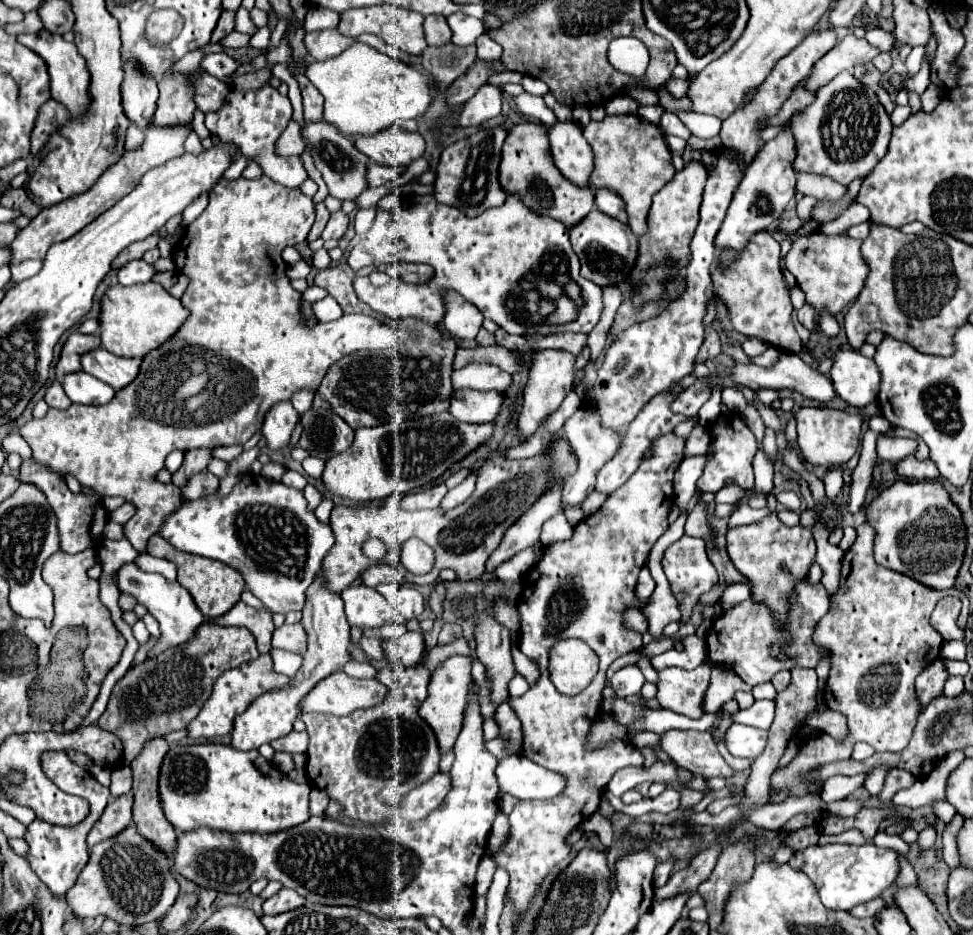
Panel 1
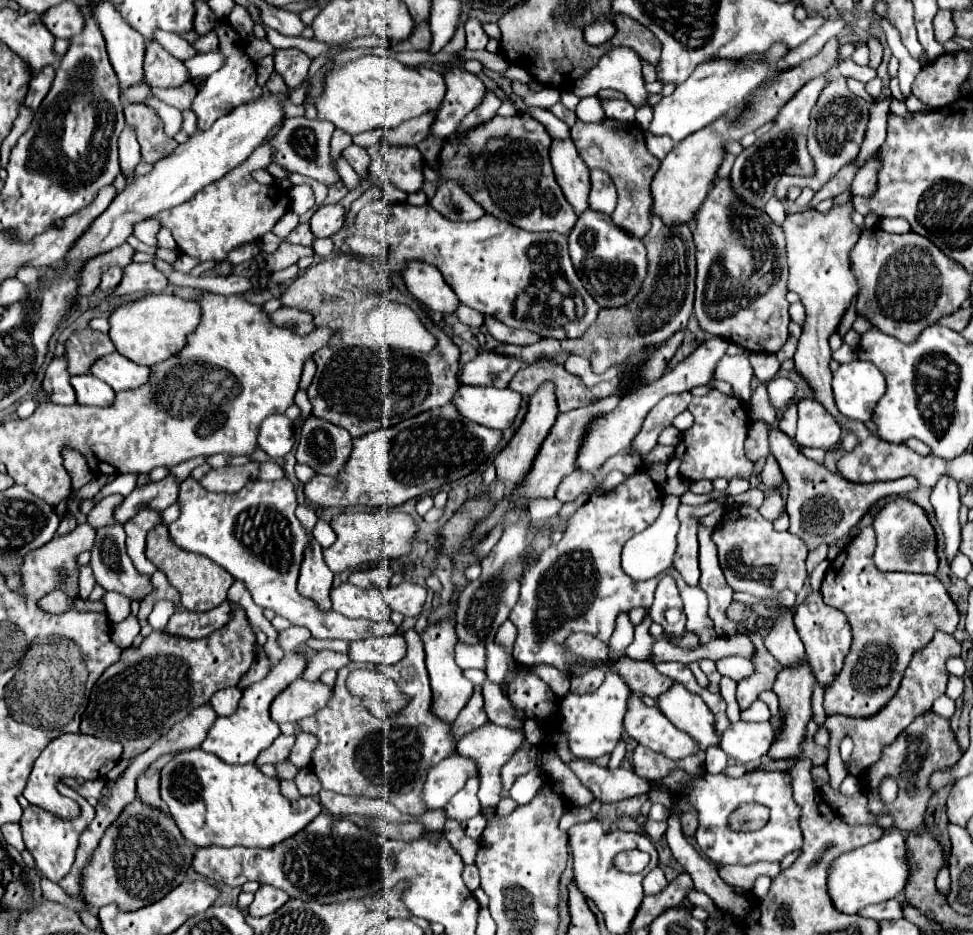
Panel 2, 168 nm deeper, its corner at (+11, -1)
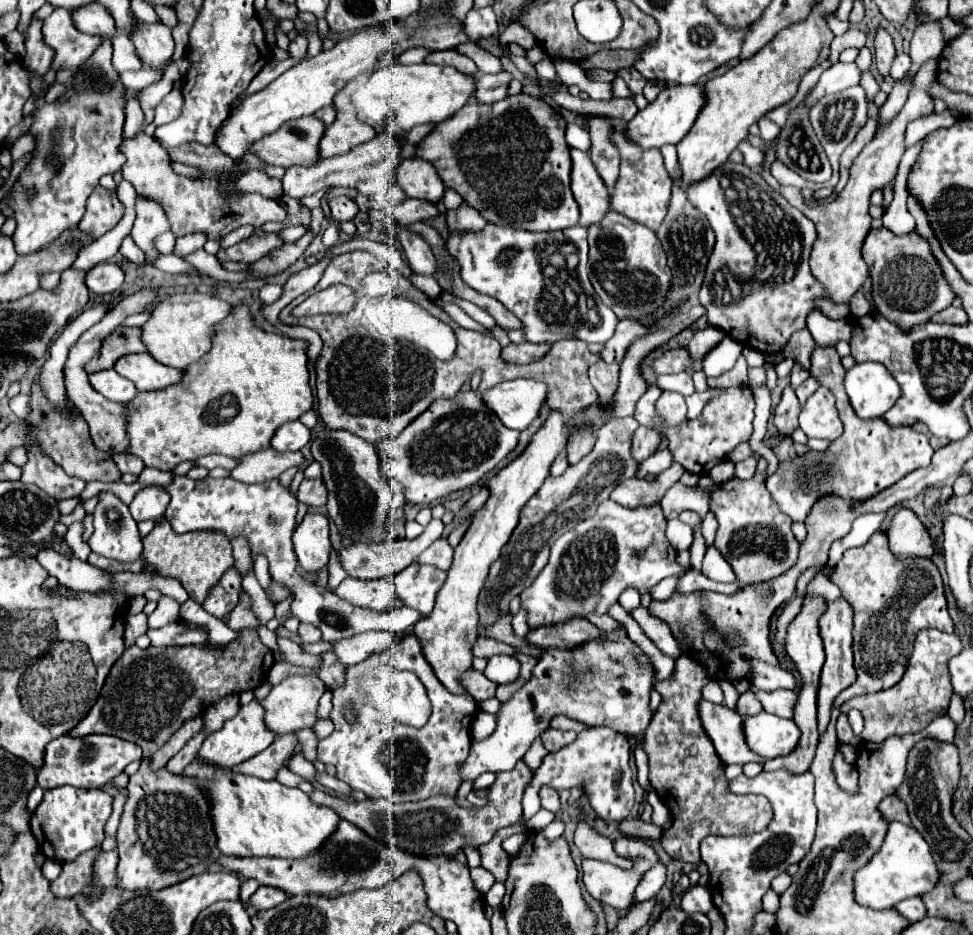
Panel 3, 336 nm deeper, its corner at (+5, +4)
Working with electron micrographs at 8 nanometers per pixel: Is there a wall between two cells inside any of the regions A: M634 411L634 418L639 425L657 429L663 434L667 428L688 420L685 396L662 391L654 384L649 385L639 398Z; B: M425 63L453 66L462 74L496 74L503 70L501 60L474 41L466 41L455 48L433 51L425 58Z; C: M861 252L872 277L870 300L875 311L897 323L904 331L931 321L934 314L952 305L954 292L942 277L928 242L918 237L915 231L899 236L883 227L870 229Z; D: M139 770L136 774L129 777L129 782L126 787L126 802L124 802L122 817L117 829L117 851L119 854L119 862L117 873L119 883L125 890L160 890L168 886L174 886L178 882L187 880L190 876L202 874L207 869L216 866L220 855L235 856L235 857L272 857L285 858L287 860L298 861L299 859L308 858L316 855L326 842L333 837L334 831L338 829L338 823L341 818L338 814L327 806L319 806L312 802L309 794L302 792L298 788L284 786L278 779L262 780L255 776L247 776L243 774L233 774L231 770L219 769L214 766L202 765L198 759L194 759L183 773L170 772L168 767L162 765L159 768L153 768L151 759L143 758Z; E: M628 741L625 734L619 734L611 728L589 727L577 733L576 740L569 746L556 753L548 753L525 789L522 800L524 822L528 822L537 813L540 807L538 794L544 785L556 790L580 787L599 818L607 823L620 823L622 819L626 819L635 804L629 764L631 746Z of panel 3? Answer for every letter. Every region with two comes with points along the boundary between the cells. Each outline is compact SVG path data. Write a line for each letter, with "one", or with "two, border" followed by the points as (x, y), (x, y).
A: two, border (662, 391), (656, 399), (654, 408), (664, 420), (666, 428)
B: two, border (454, 49), (467, 55), (475, 63), (479, 73)
C: one
D: two, border (183, 774), (191, 775), (206, 792), (210, 802), (216, 846), (221, 854)
E: one

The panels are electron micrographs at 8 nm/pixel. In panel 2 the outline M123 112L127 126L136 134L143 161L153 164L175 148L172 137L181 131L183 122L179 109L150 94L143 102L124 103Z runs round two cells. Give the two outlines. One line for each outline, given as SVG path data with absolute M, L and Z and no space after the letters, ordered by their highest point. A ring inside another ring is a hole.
M151 94L147 96L143 102L146 103L148 107L152 107L152 109L158 113L158 118L164 125L166 135L173 137L181 131L180 129L183 122L183 116L179 109L171 107L171 105L169 106L167 103L160 101Z
M127 102L124 103L123 112L127 126L136 134L143 161L153 164L175 148L175 140L166 135L162 121L152 107L144 102Z

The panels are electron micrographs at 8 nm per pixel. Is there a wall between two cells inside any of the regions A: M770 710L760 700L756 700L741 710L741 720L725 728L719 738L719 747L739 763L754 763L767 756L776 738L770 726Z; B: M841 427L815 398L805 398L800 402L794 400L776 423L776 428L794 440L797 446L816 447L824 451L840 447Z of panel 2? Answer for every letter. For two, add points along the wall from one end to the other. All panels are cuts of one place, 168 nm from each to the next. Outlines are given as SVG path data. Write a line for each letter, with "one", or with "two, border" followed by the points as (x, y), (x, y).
A: two, border (741, 720), (755, 722), (768, 721)
B: two, border (797, 402), (796, 421), (794, 440)

